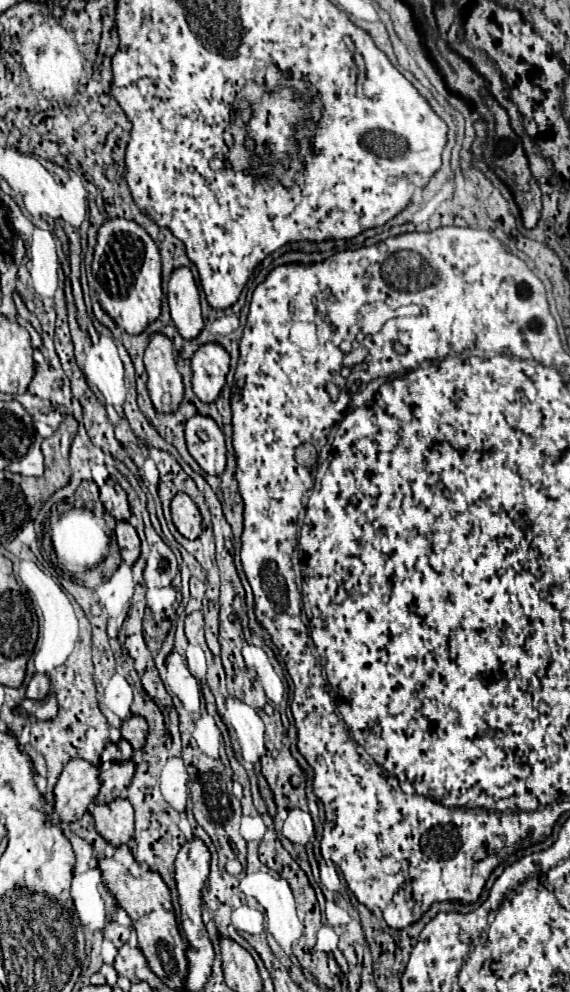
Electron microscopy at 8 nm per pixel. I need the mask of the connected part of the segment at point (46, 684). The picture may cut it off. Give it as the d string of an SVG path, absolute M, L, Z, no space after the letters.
M34 674L30 684L28 684L28 692L26 692L26 698L32 698L32 700L42 700L46 698L50 692L50 680L46 674Z

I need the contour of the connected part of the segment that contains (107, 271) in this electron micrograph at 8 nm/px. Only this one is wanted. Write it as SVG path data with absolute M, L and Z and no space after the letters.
M116 218L108 220L98 230L98 244L94 248L94 262L92 262L92 274L96 276L96 294L100 300L102 310L130 336L142 334L152 322L160 318L162 310L162 268L160 268L160 252L154 244L154 240L146 234L142 226L138 226L132 220Z

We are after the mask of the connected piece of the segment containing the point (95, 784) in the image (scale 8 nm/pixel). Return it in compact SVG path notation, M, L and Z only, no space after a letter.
M70 760L68 766L62 770L54 798L56 806L54 812L58 814L60 822L74 822L80 820L88 806L94 802L100 790L100 768L92 768L86 760Z

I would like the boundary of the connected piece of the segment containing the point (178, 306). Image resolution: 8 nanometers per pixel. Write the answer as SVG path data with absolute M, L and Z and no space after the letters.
M188 268L172 272L168 282L168 304L180 336L184 340L194 340L204 330L204 318L200 312L198 288Z

